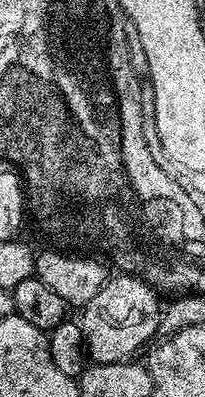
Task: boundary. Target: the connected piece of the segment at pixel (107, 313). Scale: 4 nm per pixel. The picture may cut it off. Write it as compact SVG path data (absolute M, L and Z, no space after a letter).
M120 273L118 276L108 277L107 283L89 300L87 306L82 307L81 325L83 328L83 339L87 342L87 353L92 363L96 362L125 362L128 361L151 337L155 330L161 326L161 305L159 306L160 295L142 278L133 274Z

